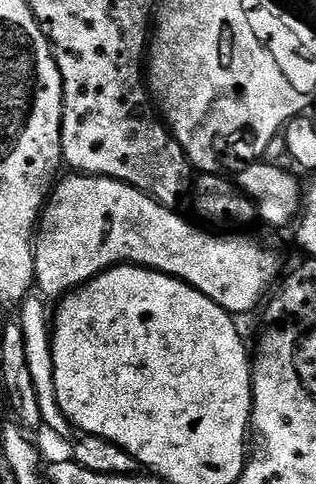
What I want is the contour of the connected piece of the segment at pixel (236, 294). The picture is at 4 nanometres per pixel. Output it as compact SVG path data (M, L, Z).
M90 175L67 176L71 177L64 176L52 188L33 238L35 283L44 298L62 298L114 265L141 265L145 269L168 273L170 277L192 285L227 313L240 315L257 308L259 300L261 305L263 292L271 284L274 286L280 276L278 251L255 237L218 237L215 233L206 233L190 225L181 214L175 213L179 211L153 200L124 181Z

